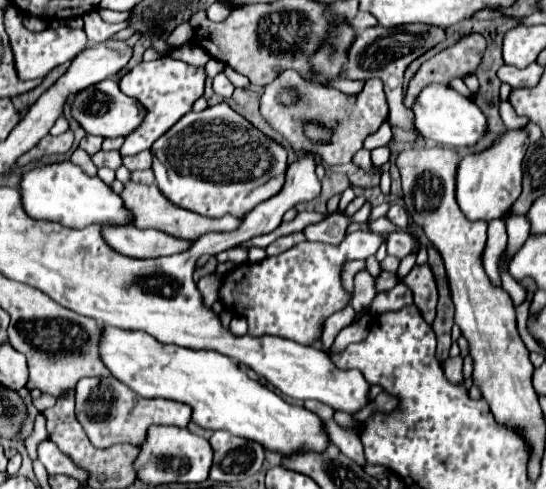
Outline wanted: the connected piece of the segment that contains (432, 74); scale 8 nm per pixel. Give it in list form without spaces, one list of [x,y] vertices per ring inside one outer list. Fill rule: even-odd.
[[[474,33],[468,37],[462,37],[454,47],[438,53],[436,57],[422,63],[418,73],[412,77],[408,93],[406,93],[406,105],[418,97],[418,91],[430,83],[444,83],[448,85],[454,77],[464,77],[466,73],[474,73],[474,67],[482,61],[484,51],[484,37]]]

